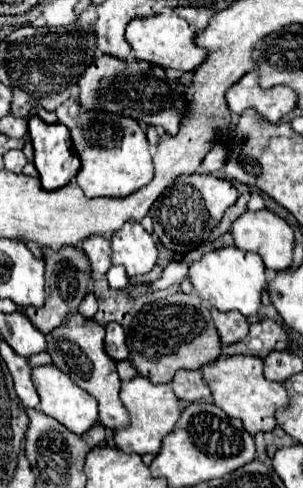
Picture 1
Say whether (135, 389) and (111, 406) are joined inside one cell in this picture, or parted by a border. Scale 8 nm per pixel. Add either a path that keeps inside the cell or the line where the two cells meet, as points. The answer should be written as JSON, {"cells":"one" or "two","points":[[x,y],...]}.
{"cells":"two","points":[[114,432],[123,430],[130,425],[128,411],[119,397],[123,381]]}

